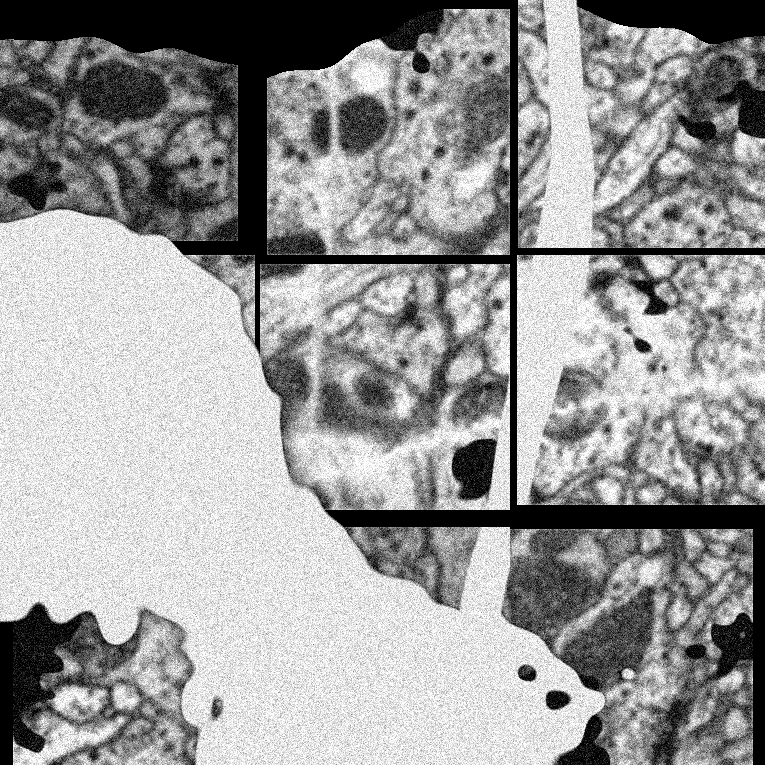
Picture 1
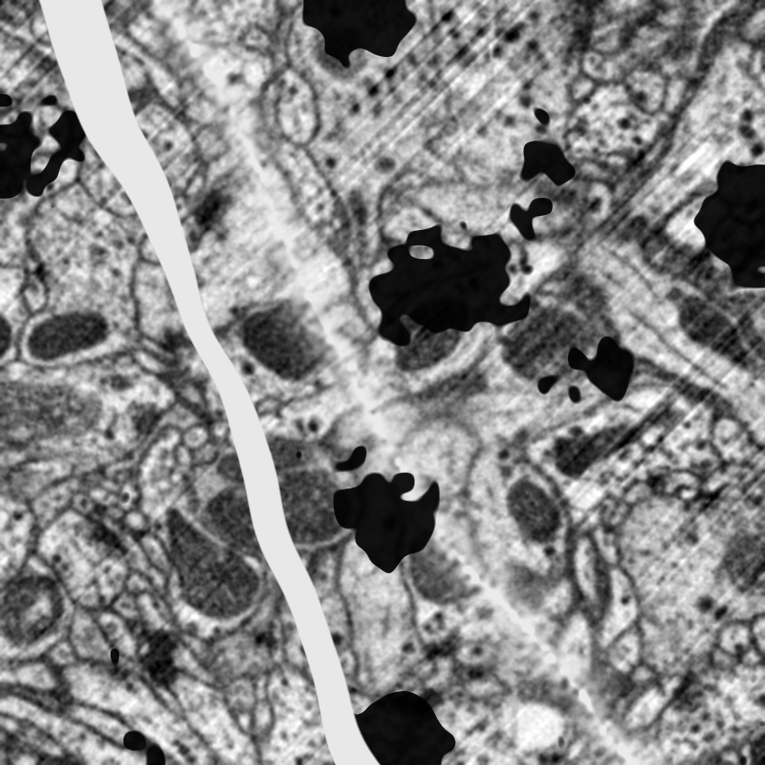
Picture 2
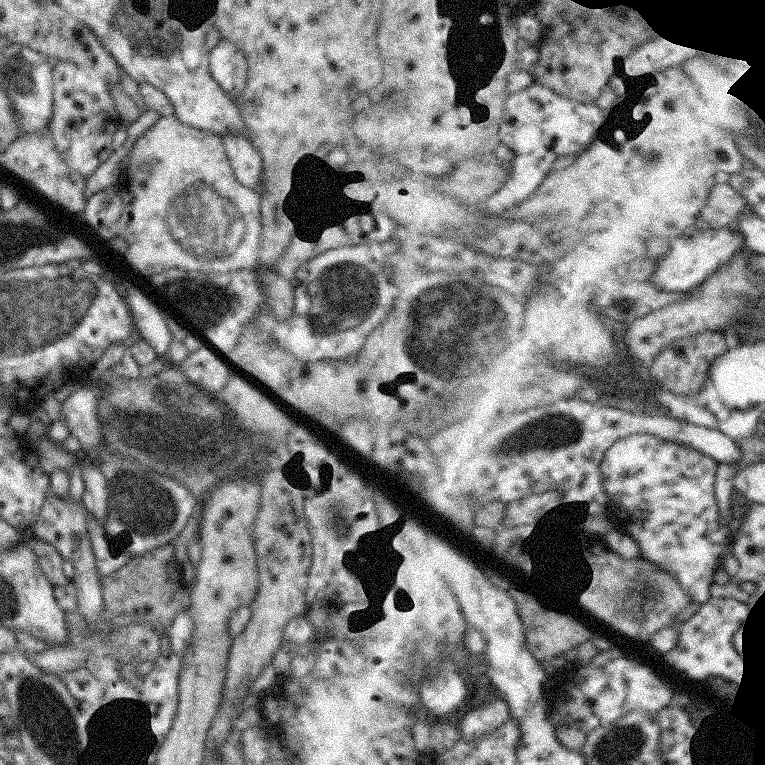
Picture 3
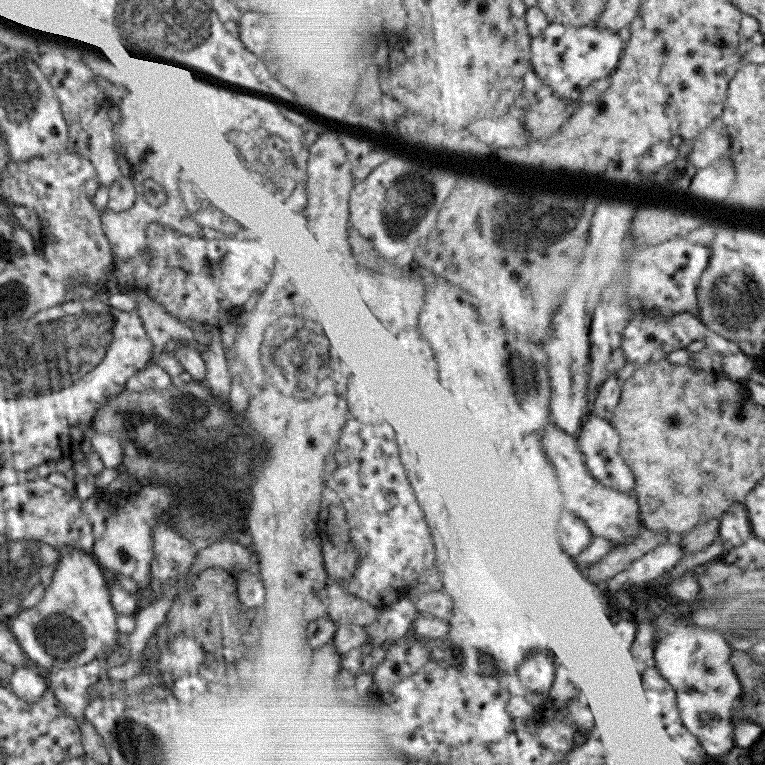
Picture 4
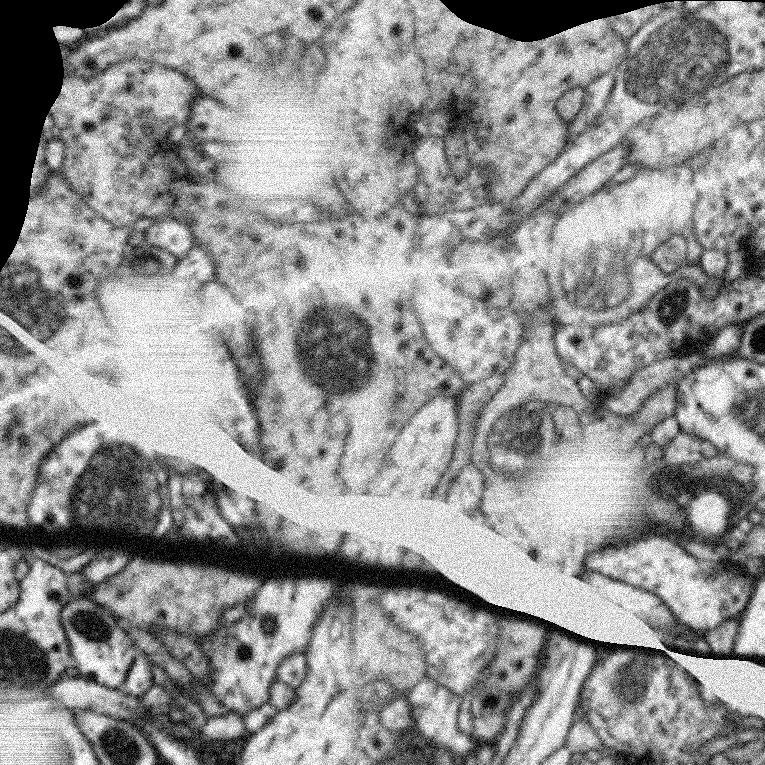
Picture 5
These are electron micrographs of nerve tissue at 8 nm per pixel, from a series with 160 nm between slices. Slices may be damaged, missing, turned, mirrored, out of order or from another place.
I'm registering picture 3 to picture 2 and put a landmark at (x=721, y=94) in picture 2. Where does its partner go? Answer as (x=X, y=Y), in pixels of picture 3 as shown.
(x=647, y=100)

